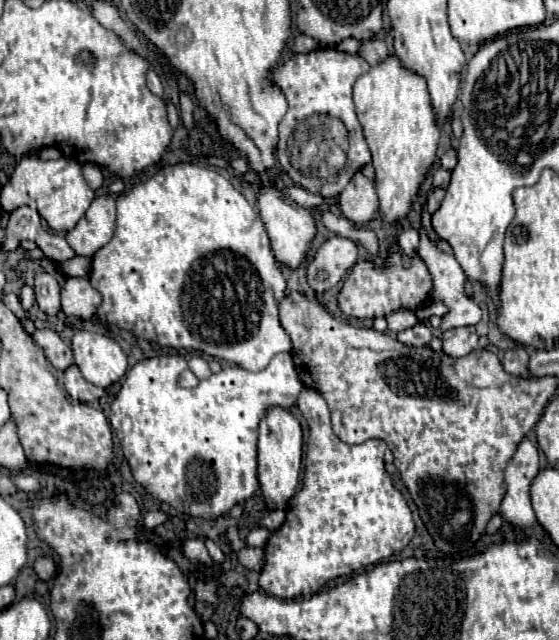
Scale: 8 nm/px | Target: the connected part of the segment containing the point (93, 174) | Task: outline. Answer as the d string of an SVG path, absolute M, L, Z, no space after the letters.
M84 165L82 173L84 173L84 179L86 179L86 183L90 185L92 191L96 191L96 189L102 187L104 177L102 177L102 171L100 171L98 165Z

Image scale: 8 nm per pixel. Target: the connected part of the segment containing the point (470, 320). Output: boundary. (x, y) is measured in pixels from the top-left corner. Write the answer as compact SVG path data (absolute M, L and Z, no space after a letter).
M420 227L420 247L418 247L418 255L422 257L422 261L426 263L426 267L430 269L432 277L434 277L434 289L432 289L432 299L434 301L442 301L446 307L448 307L448 315L442 317L442 325L440 329L442 331L448 331L448 329L456 329L456 327L466 327L466 325L476 325L480 321L480 307L464 295L464 283L466 283L466 275L464 271L460 269L460 265L456 263L454 255L442 251L436 241L432 241L426 233L424 227Z

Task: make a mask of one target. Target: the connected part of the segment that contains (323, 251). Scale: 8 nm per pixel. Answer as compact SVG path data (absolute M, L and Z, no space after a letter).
M330 237L320 245L314 259L306 267L308 285L316 293L324 293L340 283L346 271L356 263L358 249L354 241L344 237Z

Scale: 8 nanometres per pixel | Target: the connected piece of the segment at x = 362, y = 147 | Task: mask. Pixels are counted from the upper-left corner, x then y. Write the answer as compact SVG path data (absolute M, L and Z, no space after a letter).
M316 49L310 53L300 53L300 55L292 55L286 63L278 65L272 73L270 73L270 81L284 93L286 101L288 101L288 113L280 123L280 143L276 149L276 157L282 165L282 169L290 175L290 179L298 185L298 171L292 169L288 155L286 155L286 139L290 137L294 125L298 119L304 119L312 113L320 113L320 115L330 115L330 117L338 117L346 129L348 129L348 141L350 141L350 149L348 149L348 163L342 171L342 181L352 179L352 175L356 171L360 171L366 163L372 161L370 157L370 149L366 145L366 139L362 135L362 127L360 121L356 117L354 111L354 103L352 103L352 87L356 83L356 79L366 73L370 69L370 65L360 57L360 55L350 55L338 49Z

